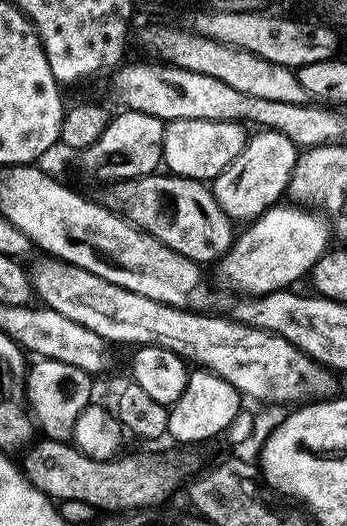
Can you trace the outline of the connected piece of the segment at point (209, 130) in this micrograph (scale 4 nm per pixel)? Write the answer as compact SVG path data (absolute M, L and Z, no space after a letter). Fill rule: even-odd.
M177 118L174 122L166 122L162 131L161 161L166 162L165 169L181 178L197 178L199 180L212 180L220 173L238 153L246 147L248 130L242 122L229 122L228 120L186 120Z

